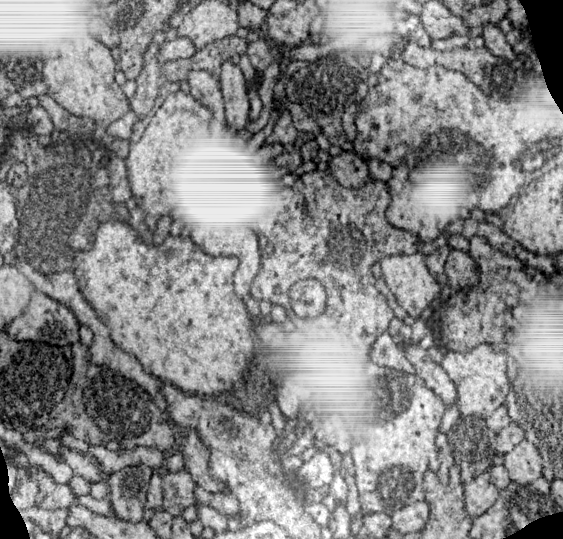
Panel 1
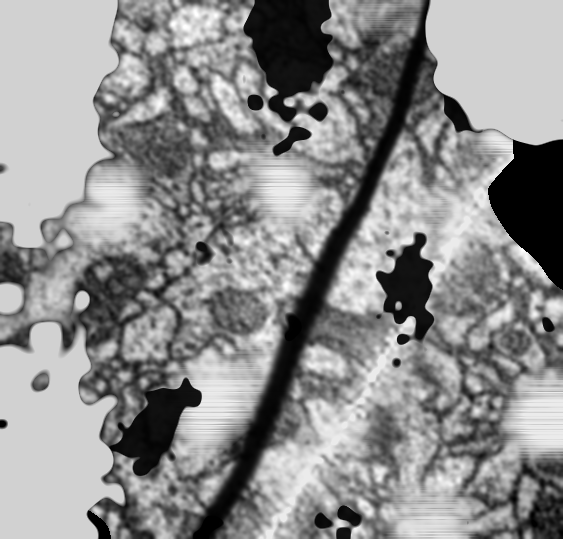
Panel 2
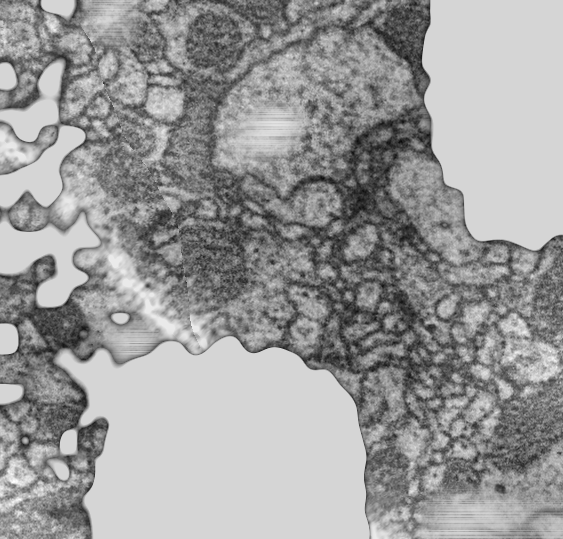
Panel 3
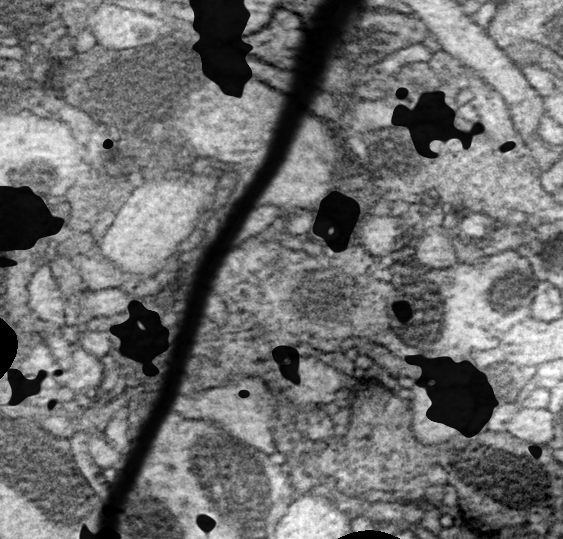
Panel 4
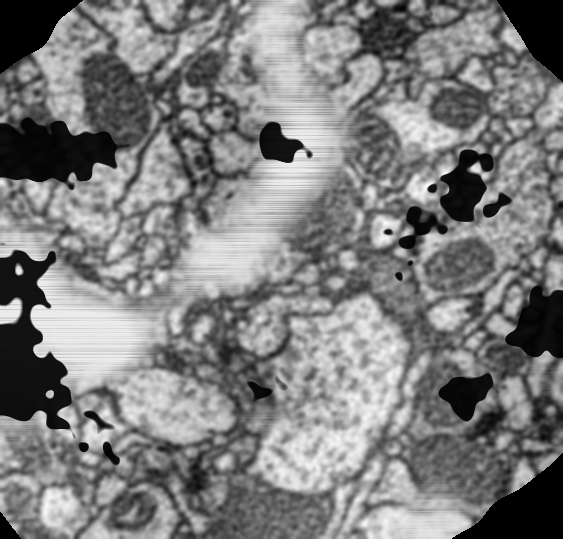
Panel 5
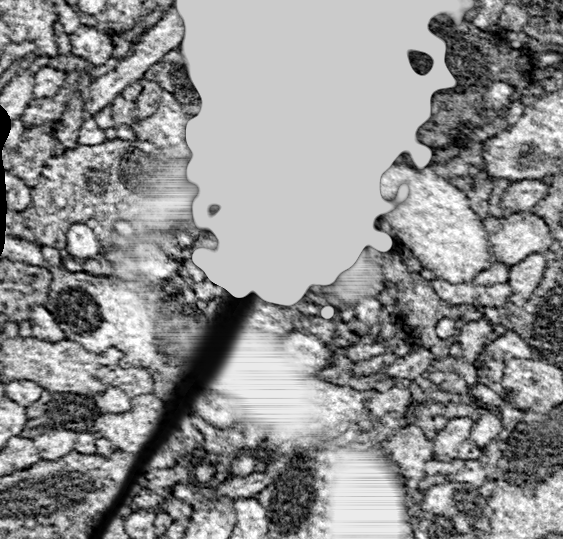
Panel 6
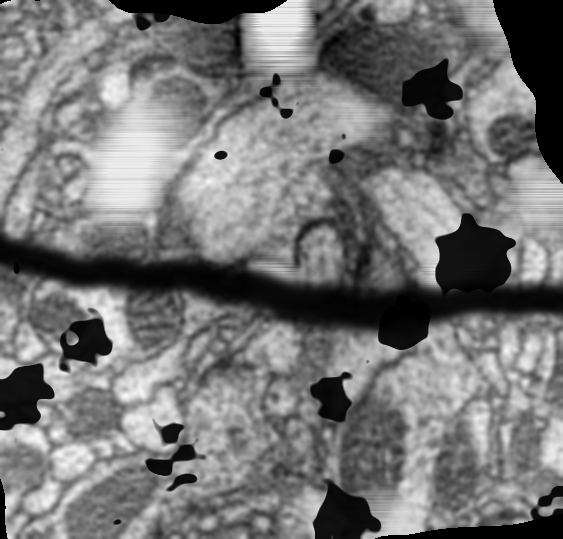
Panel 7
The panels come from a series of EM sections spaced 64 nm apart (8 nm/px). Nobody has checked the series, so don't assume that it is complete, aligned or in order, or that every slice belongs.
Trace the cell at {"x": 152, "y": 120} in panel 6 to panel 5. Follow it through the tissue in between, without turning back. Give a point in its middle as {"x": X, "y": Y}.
{"x": 497, "y": 325}

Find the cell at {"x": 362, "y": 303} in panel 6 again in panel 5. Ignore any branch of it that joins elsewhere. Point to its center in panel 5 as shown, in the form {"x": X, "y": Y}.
{"x": 160, "y": 277}

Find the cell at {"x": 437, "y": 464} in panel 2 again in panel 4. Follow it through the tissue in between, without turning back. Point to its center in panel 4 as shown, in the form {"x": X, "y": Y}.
{"x": 494, "y": 120}

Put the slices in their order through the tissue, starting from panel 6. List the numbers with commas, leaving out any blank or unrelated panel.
6, 3, 5, 7, 4, 1, 2

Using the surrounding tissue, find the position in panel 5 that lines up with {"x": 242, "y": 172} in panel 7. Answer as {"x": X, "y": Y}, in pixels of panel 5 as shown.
{"x": 363, "y": 366}

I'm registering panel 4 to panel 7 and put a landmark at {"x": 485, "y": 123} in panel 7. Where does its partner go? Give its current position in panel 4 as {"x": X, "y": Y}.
{"x": 58, "y": 160}

